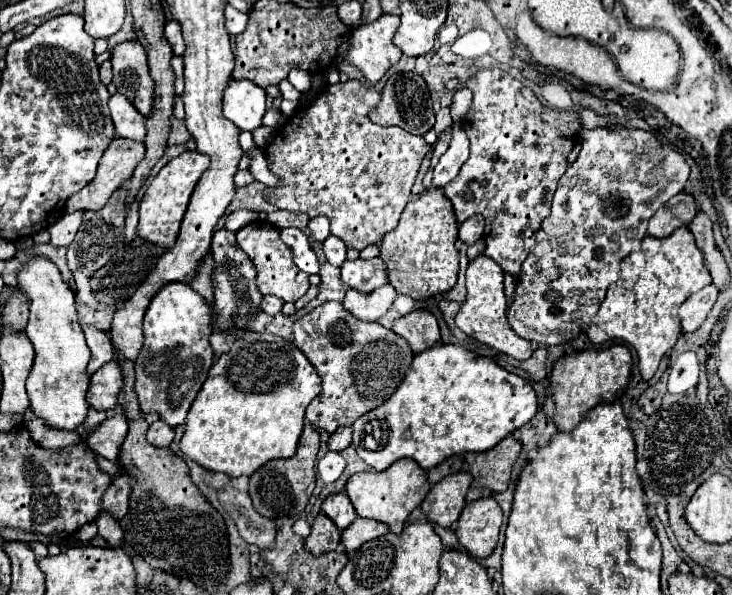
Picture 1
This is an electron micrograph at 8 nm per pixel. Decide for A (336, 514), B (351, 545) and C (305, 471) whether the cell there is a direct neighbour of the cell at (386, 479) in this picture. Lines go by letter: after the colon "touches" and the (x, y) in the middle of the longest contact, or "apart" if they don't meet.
A: touches (351, 503)
B: touches (376, 520)
C: apart

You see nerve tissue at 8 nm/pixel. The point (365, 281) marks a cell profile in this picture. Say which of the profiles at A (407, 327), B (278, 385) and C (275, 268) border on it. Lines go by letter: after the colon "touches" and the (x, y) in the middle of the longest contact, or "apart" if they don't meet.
A: apart
B: apart
C: apart

